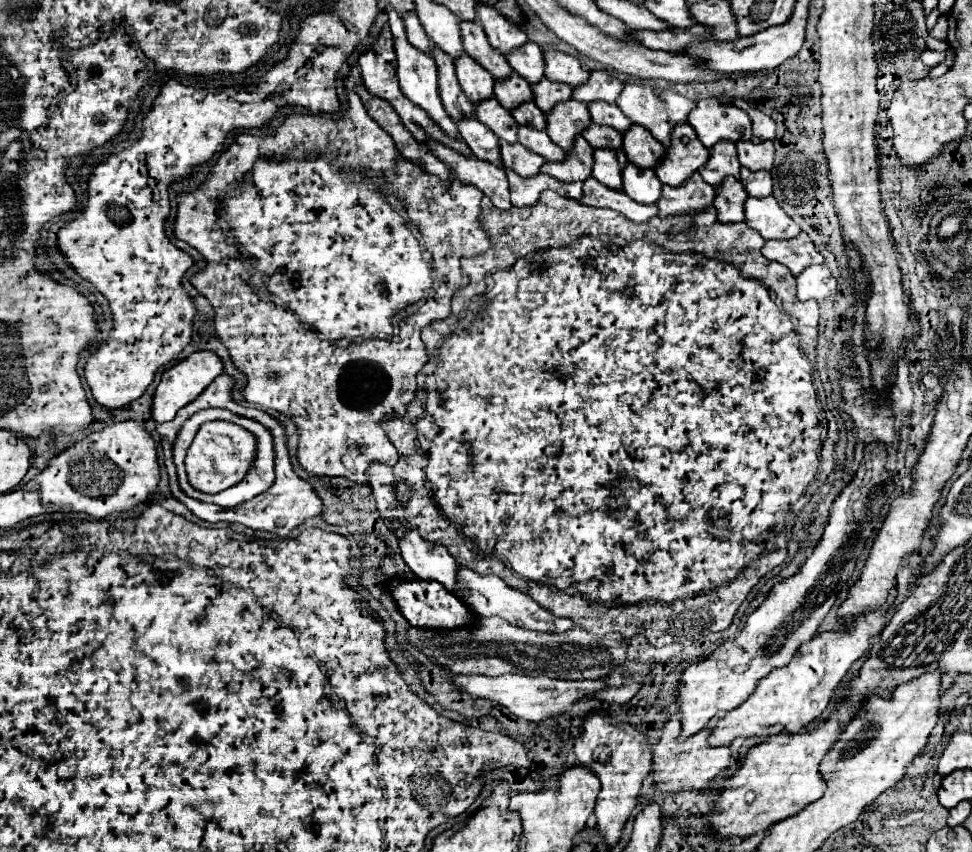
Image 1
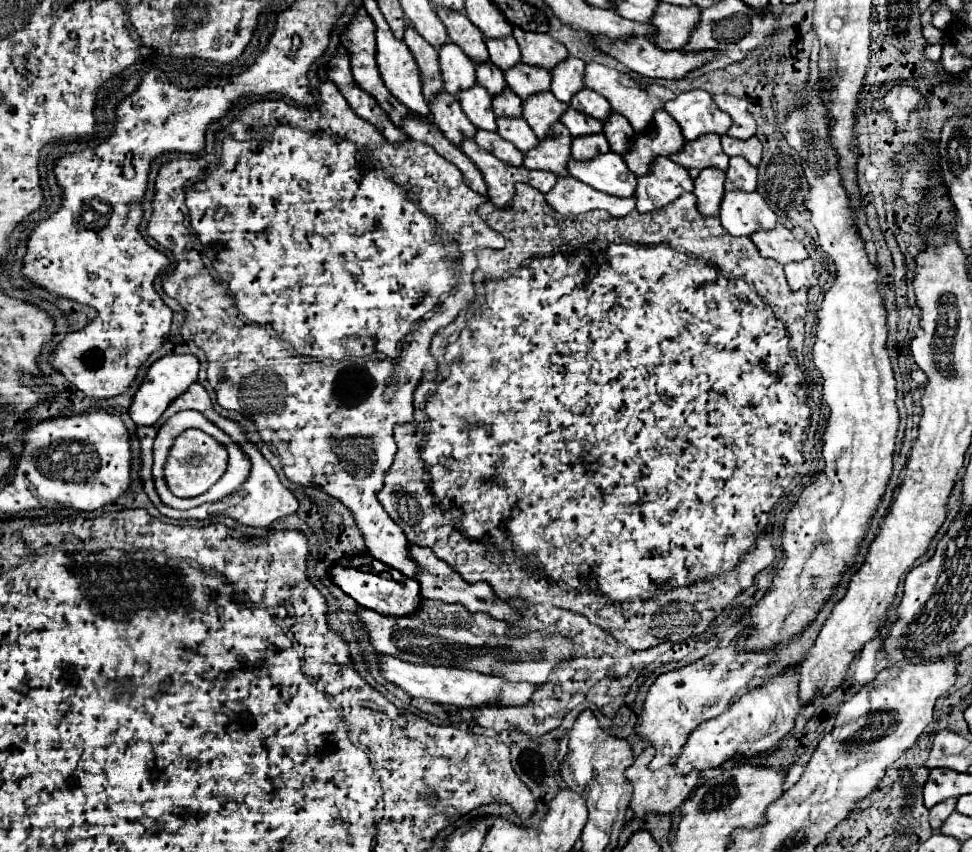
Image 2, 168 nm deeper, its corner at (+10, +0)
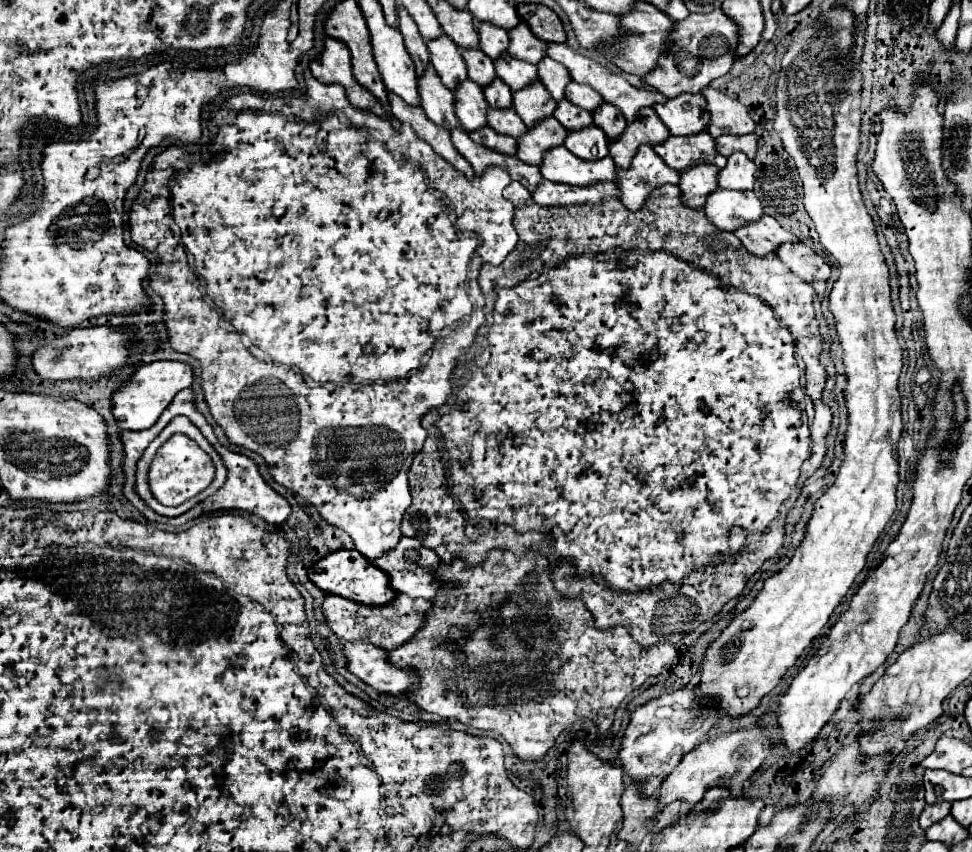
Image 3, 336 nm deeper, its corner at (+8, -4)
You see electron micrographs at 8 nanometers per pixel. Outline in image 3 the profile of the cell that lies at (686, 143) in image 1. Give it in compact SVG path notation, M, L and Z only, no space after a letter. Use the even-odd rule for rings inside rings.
M642 107L636 115L636 119L632 123L626 125L624 133L610 143L610 157L614 159L614 163L622 169L630 167L630 161L636 153L636 149L642 143L662 143L666 141L666 137L670 137L670 133L666 133L666 125L662 125L662 121L658 121L656 113L652 107Z

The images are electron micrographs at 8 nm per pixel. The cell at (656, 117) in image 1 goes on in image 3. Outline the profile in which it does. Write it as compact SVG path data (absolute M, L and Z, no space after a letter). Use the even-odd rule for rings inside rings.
M550 43L550 45L546 47L546 57L562 63L562 65L568 69L572 81L576 81L576 83L586 83L586 85L590 85L592 89L596 89L606 103L612 103L612 105L616 105L616 107L622 111L622 115L626 117L626 121L634 121L634 117L636 117L636 113L638 113L640 107L654 105L654 103L658 103L658 101L666 101L666 97L662 97L662 93L658 93L658 91L646 91L646 89L632 87L622 75L616 75L616 73L612 73L610 69L606 69L604 65L596 63L594 59L576 53L576 51L570 49L566 43L562 43L562 45Z

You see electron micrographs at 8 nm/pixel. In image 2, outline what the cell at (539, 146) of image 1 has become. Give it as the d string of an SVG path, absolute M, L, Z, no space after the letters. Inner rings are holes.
M518 117L518 119L498 119L498 135L506 141L510 141L514 147L518 147L522 153L534 149L540 139L532 133L530 125Z

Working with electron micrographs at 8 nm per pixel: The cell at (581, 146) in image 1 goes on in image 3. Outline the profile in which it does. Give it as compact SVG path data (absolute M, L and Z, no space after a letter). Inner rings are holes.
M544 117L538 121L538 125L530 127L522 137L518 137L518 157L530 165L540 165L542 155L564 143L566 139L566 129L554 119L554 117Z

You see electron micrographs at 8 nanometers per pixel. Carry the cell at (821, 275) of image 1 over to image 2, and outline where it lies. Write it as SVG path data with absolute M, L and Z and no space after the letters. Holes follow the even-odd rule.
M810 257L806 261L786 265L784 271L786 271L786 279L788 279L788 285L792 287L792 291L798 291L802 287L824 285L828 279L826 267L822 263L810 259Z

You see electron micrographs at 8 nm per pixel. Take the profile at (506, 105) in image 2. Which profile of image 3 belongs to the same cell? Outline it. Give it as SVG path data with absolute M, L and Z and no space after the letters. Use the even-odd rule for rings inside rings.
M498 77L484 87L484 95L486 95L486 101L488 101L490 107L496 107L496 109L500 109L500 107L512 107L512 91Z

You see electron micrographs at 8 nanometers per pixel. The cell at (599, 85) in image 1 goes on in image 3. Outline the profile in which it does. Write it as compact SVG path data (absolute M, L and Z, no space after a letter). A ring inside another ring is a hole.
M544 57L538 65L538 81L550 91L550 95L560 101L564 97L564 89L570 83L570 73L566 73L564 65L558 65L556 61Z

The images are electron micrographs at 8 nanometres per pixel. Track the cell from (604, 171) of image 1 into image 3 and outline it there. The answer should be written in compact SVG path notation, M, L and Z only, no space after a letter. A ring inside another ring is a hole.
M596 125L568 131L564 147L580 159L602 159L608 155L608 137Z

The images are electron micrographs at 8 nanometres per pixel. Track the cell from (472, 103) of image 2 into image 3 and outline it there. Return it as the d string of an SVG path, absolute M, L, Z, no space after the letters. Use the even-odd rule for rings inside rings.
M462 81L454 91L454 113L466 131L474 131L486 125L486 99L482 97L482 87L474 81Z

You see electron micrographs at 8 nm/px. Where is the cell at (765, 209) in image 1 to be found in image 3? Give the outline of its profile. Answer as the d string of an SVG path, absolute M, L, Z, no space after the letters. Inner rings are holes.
M720 187L708 195L704 213L708 221L722 231L736 231L764 215L754 191L730 191Z

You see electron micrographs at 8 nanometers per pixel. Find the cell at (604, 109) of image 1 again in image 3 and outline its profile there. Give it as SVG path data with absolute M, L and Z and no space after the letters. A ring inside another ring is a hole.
M570 81L566 87L566 99L586 111L594 111L602 103L602 97L590 85L574 83L574 81Z

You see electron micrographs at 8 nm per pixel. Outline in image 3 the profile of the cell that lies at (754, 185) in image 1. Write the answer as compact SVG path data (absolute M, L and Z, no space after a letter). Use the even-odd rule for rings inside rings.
M732 153L728 163L718 173L718 187L722 189L752 189L754 185L754 161L746 157L746 153Z

